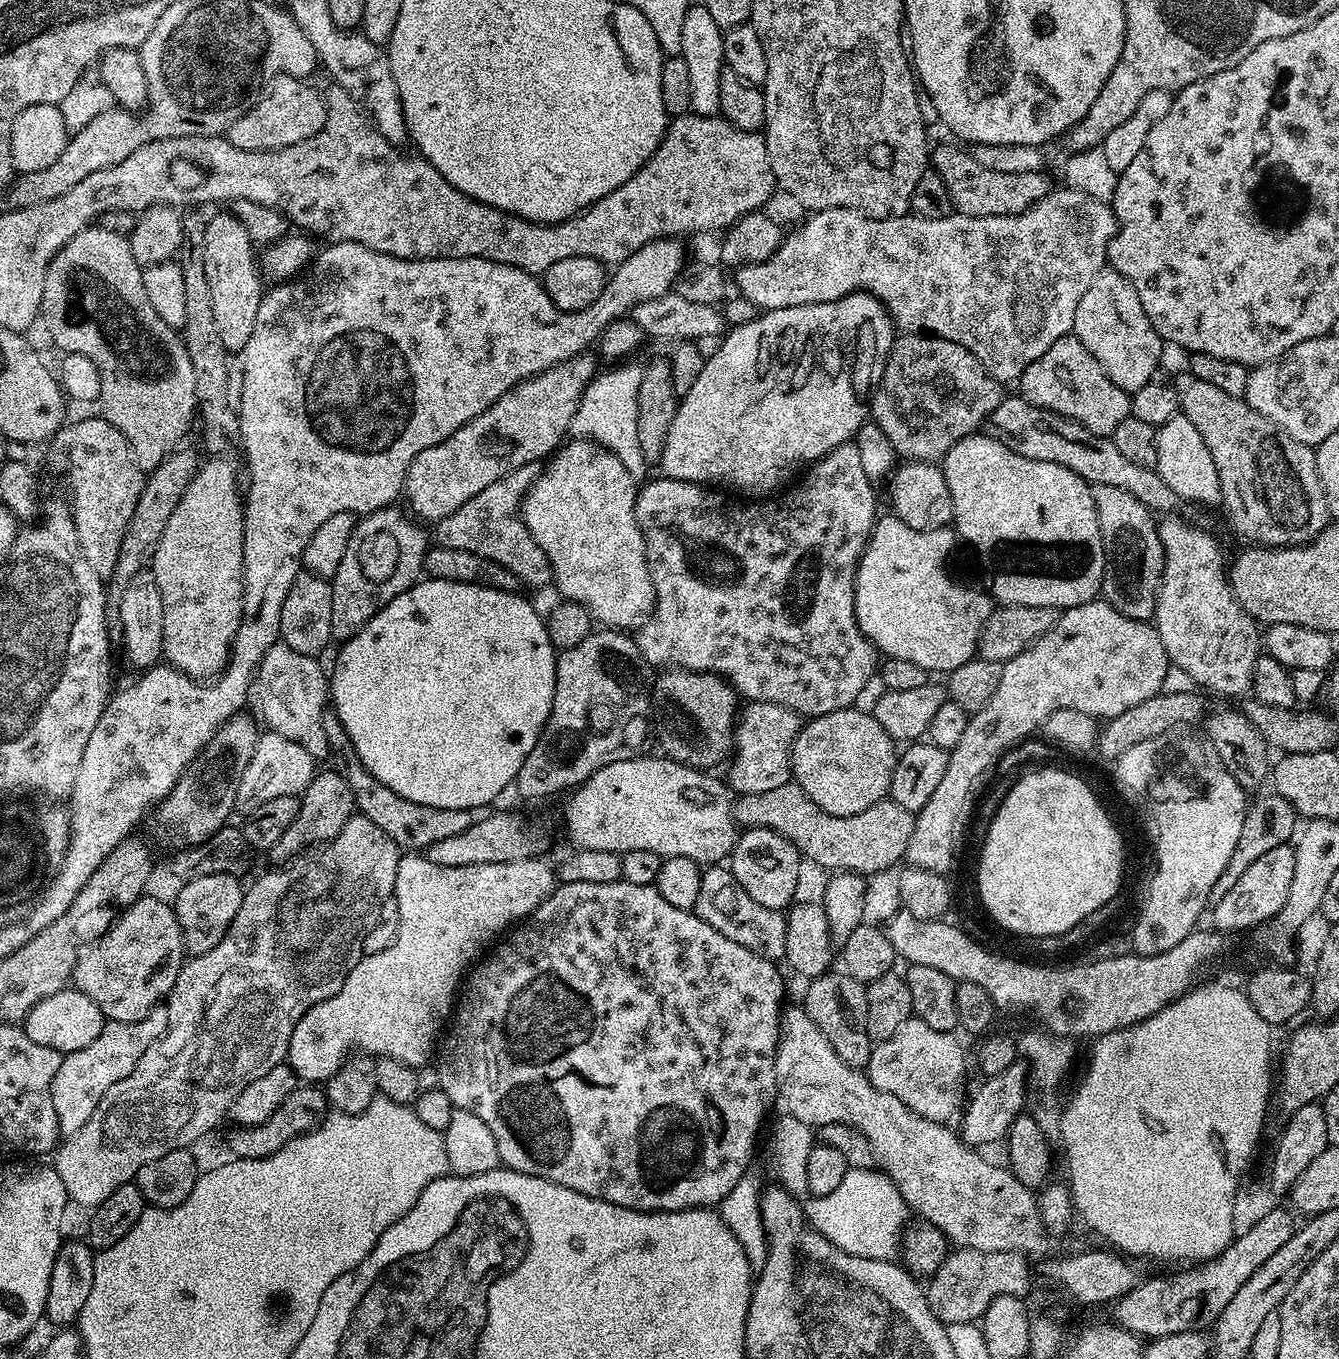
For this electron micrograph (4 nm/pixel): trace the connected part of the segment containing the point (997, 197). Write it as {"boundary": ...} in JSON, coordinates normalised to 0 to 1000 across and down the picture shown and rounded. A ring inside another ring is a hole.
{"boundary":[[[716,105],[702,106],[695,110],[695,124],[700,127],[706,135],[708,146],[715,157],[721,159],[754,159],[765,156],[772,152],[784,141],[784,135],[779,126],[766,128],[748,128],[746,125],[739,125],[733,122],[726,115],[722,108]]]}

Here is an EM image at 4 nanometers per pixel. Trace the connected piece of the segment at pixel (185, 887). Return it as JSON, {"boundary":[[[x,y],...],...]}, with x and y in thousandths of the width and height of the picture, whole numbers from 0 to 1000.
{"boundary":[[[154,643],[154,646],[138,648],[134,651],[134,657],[131,659],[131,677],[136,695],[143,703],[153,703],[169,687],[172,678],[182,663],[183,651],[180,645],[172,643]]]}

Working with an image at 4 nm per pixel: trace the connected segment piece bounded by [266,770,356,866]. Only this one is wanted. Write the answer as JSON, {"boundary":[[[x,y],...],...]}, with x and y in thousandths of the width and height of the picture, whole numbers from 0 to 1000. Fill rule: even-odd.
{"boundary":[[[237,567],[230,576],[229,581],[224,586],[223,602],[220,602],[220,605],[217,605],[216,609],[214,610],[214,614],[211,614],[211,617],[208,617],[208,620],[205,620],[205,623],[199,625],[199,630],[204,633],[204,636],[211,637],[225,627],[229,627],[234,623],[249,618],[255,611],[255,608],[261,605],[265,597],[264,581],[261,581],[260,573],[253,567]]]}

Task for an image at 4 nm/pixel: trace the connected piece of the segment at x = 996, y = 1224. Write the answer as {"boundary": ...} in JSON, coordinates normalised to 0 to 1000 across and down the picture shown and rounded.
{"boundary":[[[594,739],[585,744],[583,751],[582,770],[579,777],[580,813],[589,821],[600,826],[603,829],[617,828],[636,828],[650,840],[653,857],[668,870],[674,879],[679,891],[684,892],[689,898],[704,907],[714,918],[736,920],[737,921],[761,921],[768,926],[780,926],[783,923],[784,907],[775,893],[771,875],[763,873],[752,859],[746,859],[731,851],[718,839],[716,834],[709,831],[706,826],[689,823],[683,820],[675,811],[656,802],[650,796],[647,790],[635,785],[624,775],[617,764],[601,742]]]}

